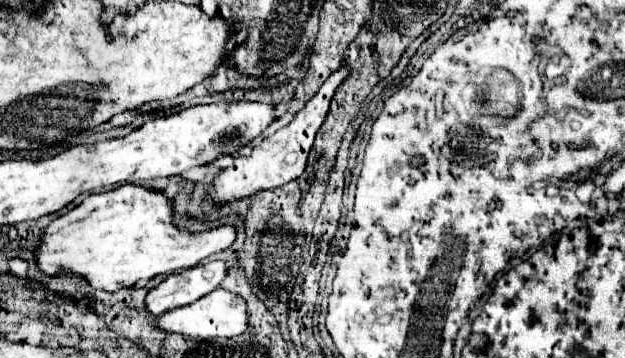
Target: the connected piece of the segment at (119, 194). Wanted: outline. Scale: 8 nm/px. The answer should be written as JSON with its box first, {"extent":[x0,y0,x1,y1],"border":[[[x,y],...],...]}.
{"extent":[36,184,236,292],"border":[[[124,184],[112,192],[92,194],[68,214],[56,218],[36,250],[40,270],[48,274],[74,272],[94,288],[114,292],[134,286],[142,274],[170,274],[198,266],[210,254],[236,240],[236,226],[222,224],[204,232],[180,230],[174,224],[174,204],[156,188]]]}

